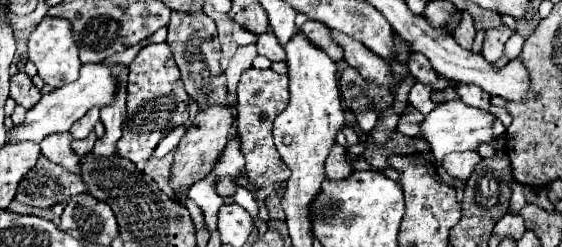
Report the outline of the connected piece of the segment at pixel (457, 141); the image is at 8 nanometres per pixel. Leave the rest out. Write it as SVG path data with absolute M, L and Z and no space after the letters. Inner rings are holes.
M455 100L455 102L437 104L429 114L425 114L425 120L419 124L419 128L421 128L421 138L425 142L429 142L429 146L433 150L437 162L441 162L445 154L465 152L465 150L477 150L477 146L481 142L491 142L493 146L497 146L497 142L495 142L497 138L491 132L493 120L495 120L493 114L481 112L479 108L469 108L461 100Z

